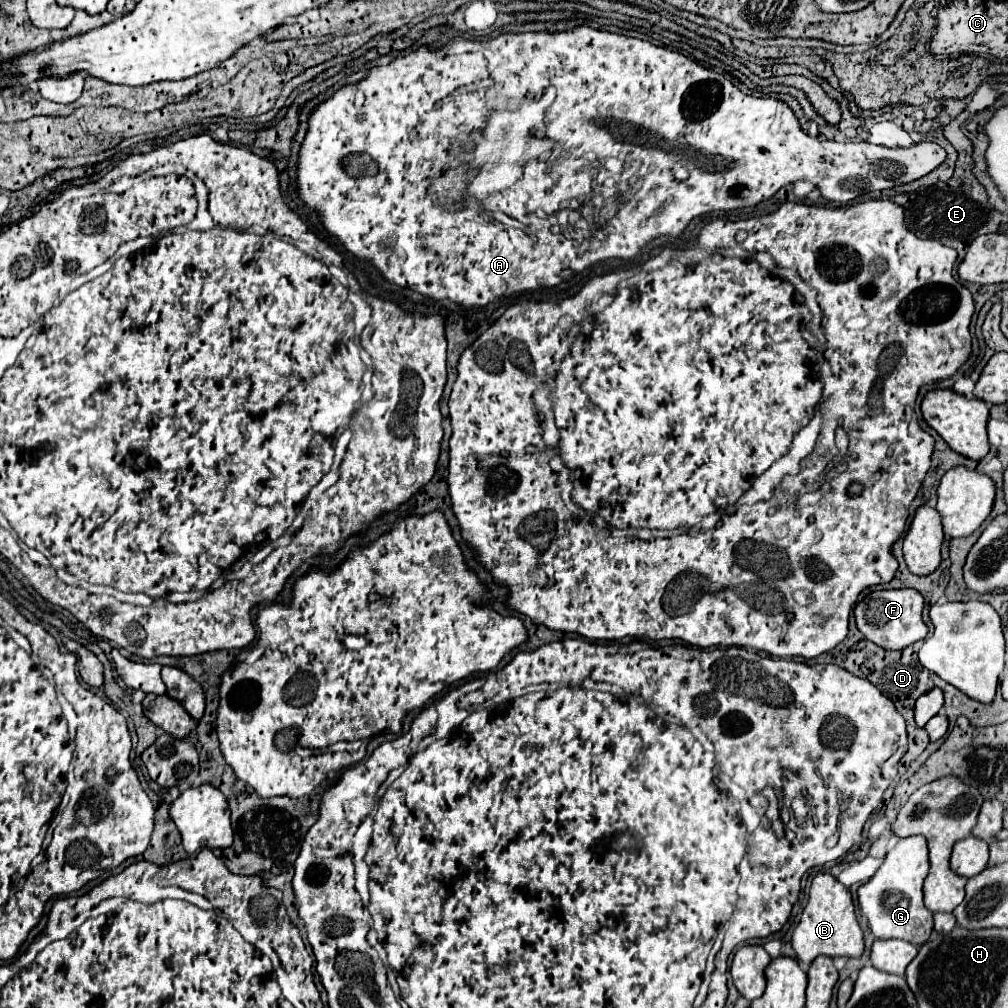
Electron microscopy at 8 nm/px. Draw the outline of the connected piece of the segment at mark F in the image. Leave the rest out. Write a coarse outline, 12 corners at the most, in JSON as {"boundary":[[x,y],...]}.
{"boundary":[[881,590],[855,608],[885,650],[927,638],[917,590]]}

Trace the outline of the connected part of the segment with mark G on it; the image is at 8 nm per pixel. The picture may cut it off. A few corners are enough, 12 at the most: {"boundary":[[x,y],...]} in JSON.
{"boundary":[[901,838],[859,888],[875,938],[915,946],[933,932],[923,904],[927,842]]}

